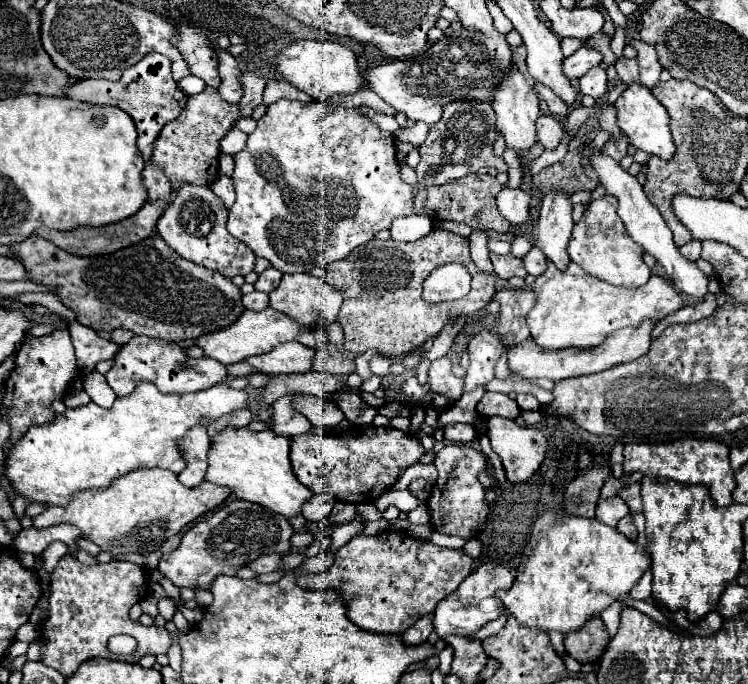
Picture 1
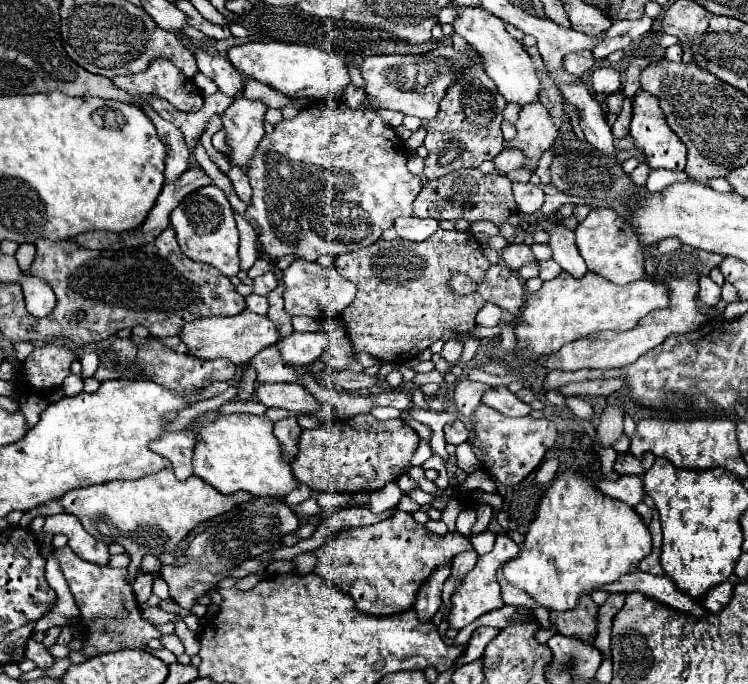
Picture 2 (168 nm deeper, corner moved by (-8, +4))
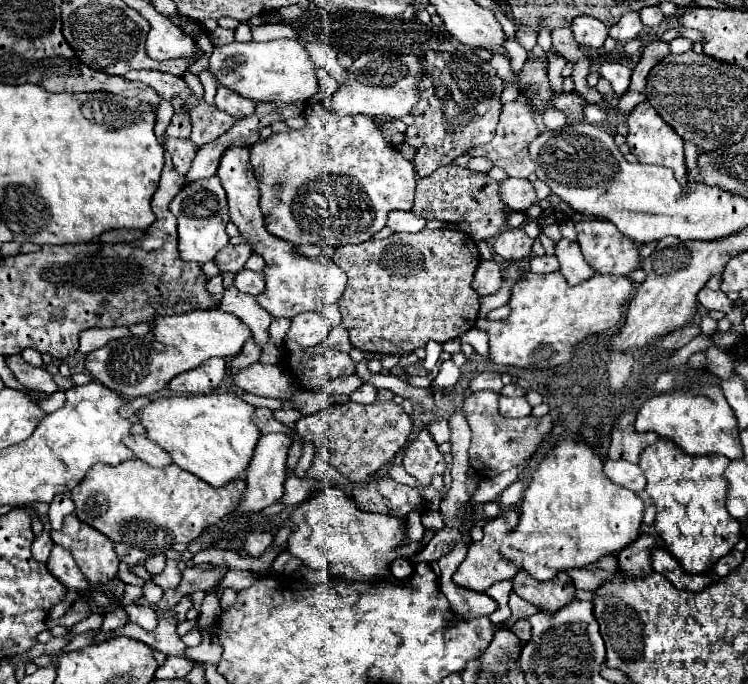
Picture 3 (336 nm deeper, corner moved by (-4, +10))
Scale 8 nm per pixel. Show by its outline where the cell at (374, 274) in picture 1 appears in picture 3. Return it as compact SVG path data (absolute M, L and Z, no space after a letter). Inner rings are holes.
M425 228L425 230L417 232L417 234L391 234L391 236L385 238L385 240L367 240L367 242L359 244L359 246L341 246L341 248L335 250L333 260L335 260L335 264L347 274L347 288L349 288L349 290L345 290L343 296L341 296L341 300L339 300L339 310L341 310L341 316L343 316L343 326L345 326L345 330L349 332L351 344L353 344L355 348L363 350L363 352L392 354L397 356L409 354L409 352L413 352L413 350L417 350L417 348L423 348L429 340L435 340L435 342L441 342L441 344L443 344L443 342L447 342L447 340L459 338L461 334L465 334L465 332L461 332L461 330L469 328L469 322L471 322L471 328L473 328L475 322L477 322L479 294L471 288L471 278L473 278L473 272L475 272L475 268L477 268L477 264L479 264L479 252L477 252L477 246L475 246L473 238L471 238L469 234L465 234L465 232L461 232L461 230L455 230L455 228L429 230L429 228ZM415 314L419 316L417 320L419 320L419 326L421 326L421 328L417 328L417 324L415 324L415 320L413 320Z

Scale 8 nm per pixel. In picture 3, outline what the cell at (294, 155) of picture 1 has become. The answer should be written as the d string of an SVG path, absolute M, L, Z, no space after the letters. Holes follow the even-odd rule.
M313 102L303 112L303 118L307 120L305 128L301 128L301 130L285 130L285 132L273 134L267 140L259 140L255 146L249 148L251 150L253 172L255 172L255 178L257 178L259 192L261 192L259 206L261 206L263 218L265 218L265 228L267 228L269 234L273 234L273 236L277 236L281 240L287 240L291 244L317 244L321 248L325 248L325 246L339 248L339 246L345 246L345 244L361 244L365 240L371 240L381 228L385 228L387 214L391 210L411 210L411 206L413 206L415 184L417 184L417 178L415 178L417 174L415 174L413 162L405 160L403 154L395 146L385 142L383 134L379 132L379 128L377 128L377 124L375 124L375 120L371 116L365 116L365 114L339 116L339 114L329 114L329 112L331 110L327 110L327 106L323 106L321 102Z

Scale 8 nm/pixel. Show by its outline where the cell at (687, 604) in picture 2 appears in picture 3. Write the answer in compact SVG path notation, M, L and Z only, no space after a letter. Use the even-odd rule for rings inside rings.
M605 556L605 558L601 558L599 562L591 564L591 566L569 570L567 574L571 576L575 588L595 592L603 582L615 578L617 570L619 570L617 568L617 558L615 556Z

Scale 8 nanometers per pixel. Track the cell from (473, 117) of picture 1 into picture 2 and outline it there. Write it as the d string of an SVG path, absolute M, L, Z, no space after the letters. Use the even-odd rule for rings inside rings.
M471 62L461 78L447 88L439 102L437 116L425 124L425 148L429 154L424 159L424 175L435 180L453 170L477 168L481 162L493 160L503 150L503 108L505 98L497 92L495 82L485 74L479 62Z

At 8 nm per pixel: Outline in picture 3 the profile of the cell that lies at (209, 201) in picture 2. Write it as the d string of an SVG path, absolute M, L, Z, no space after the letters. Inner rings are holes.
M217 176L191 182L181 188L181 192L173 198L169 210L177 218L177 232L179 232L179 256L187 262L209 262L215 254L229 244L229 234L225 226L229 222L227 214L227 196Z

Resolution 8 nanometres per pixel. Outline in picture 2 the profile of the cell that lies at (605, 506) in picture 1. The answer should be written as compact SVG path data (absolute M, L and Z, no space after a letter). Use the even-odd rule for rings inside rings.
M625 474L625 476L619 476L619 480L601 480L597 488L603 494L615 500L621 500L625 504L631 504L631 506L639 504L645 498L643 482L641 482L641 476L637 474Z

